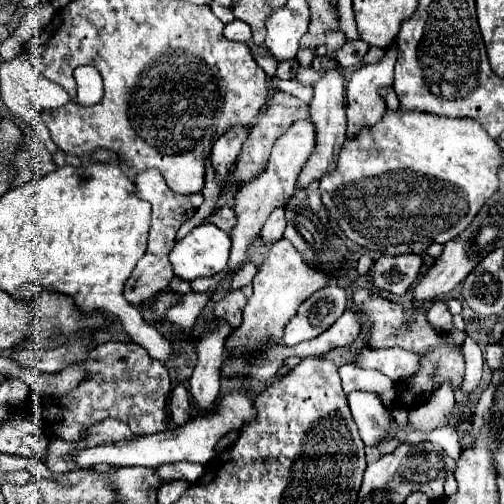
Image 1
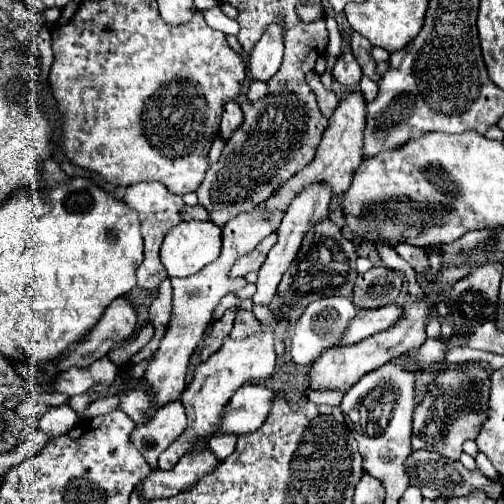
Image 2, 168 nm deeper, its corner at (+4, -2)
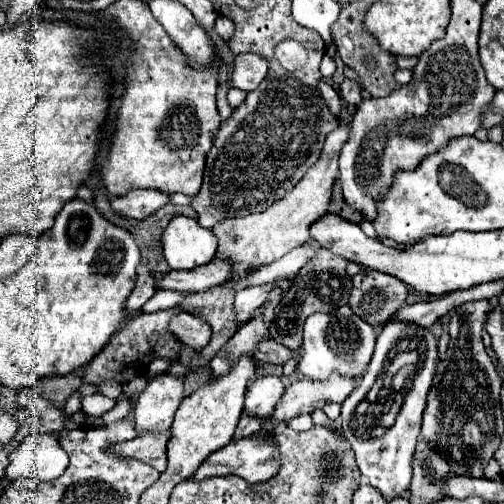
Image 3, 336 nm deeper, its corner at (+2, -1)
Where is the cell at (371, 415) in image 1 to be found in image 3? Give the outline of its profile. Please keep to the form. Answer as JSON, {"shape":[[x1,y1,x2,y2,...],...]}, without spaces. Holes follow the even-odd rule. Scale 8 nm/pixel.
{"shape":[[388,320,378,334,374,356,362,382,342,404,340,420,344,438,356,454,360,473,371,486,382,492,386,500,399,497,411,483,414,446,422,426,426,396,438,368,436,342,436,336,428,328,418,328,404,320],[394,346,402,346,402,352,416,352,416,360,408,362,398,372,390,372,386,368,388,354],[368,382,374,382,370,390]]}

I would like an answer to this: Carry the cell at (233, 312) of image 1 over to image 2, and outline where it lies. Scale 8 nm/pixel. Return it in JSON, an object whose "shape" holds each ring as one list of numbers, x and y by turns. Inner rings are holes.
{"shape":[[238,309,236,321,234,321,234,329,232,329,230,337,240,339,240,337,246,337,248,333,252,333,256,329,258,329,258,319,254,317,254,313,244,311,244,309]]}

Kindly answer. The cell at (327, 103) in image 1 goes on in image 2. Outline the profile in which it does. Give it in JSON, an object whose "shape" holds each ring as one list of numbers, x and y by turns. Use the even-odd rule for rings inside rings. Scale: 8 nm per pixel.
{"shape":[[312,183,312,185,306,185,290,203,280,227,278,227,278,243,270,249,266,261,262,263,260,271,258,271,258,291,256,295,252,297,252,301,256,305,268,305,268,301,272,299,272,295,276,293,276,287,284,275,284,271,288,269,290,261,296,259,296,253,300,249,300,243,304,239,304,233,308,231,310,223,314,221,320,221,320,219,326,219,328,217,328,203,330,203,330,197,332,197,332,187,330,185,324,185,324,183]]}

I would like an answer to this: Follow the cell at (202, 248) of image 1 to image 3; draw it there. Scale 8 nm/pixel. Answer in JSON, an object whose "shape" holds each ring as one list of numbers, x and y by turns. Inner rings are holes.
{"shape":[[176,216,162,232,164,260,172,270,192,270,212,262,218,242,194,218]]}

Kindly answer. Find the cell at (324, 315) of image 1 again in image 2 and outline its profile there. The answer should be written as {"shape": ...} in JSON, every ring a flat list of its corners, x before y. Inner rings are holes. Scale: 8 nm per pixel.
{"shape":[[322,297,320,301,312,301,308,309,300,315,300,319,294,323,292,337,290,337,290,353,292,359,300,365,308,365,316,361,328,347,334,347,340,343,342,333,346,331,350,319,356,315,356,307,350,297]]}

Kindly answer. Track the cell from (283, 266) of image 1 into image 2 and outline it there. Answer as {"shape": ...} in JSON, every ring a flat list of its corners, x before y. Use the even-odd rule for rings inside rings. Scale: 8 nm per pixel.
{"shape":[[272,311,272,317,274,317,272,325,260,323,260,331,250,333,244,339,226,337,222,347,206,363,198,365,198,369,194,373,194,381,186,387,186,391,180,397,180,401,186,409,186,415,188,415,188,427,178,437,178,441,174,441,160,455,158,469,172,469,176,465,176,461,190,449,192,439,196,439,198,435,208,435,208,433,212,433,212,429,216,429,220,425,222,409,238,387,242,387,244,383,248,383,252,379,266,379,272,375,274,361,276,361,274,343,284,341,288,335,288,329,290,329,290,321,286,317,278,315,276,311]]}

